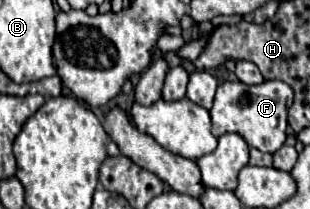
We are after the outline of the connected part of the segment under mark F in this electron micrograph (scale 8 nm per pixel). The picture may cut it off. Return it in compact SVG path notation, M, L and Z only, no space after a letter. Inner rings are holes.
M223 81L217 87L217 95L211 107L213 135L239 133L249 147L263 153L275 153L285 143L287 129L287 103L293 101L293 91L283 81L263 81L259 85L245 85L241 81Z

